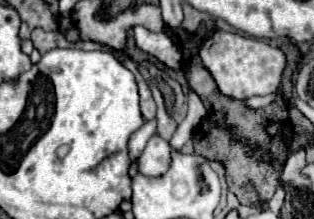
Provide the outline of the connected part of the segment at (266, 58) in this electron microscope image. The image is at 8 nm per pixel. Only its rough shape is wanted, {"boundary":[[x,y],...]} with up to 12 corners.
{"boundary":[[213,30],[199,56],[219,92],[277,92],[287,58],[263,40]]}

